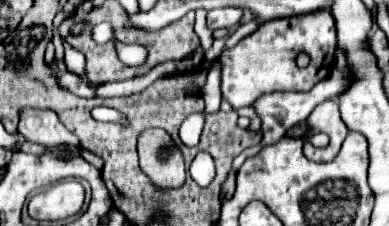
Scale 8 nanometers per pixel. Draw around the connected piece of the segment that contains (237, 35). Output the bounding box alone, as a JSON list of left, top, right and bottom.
[226,20,260,48]

